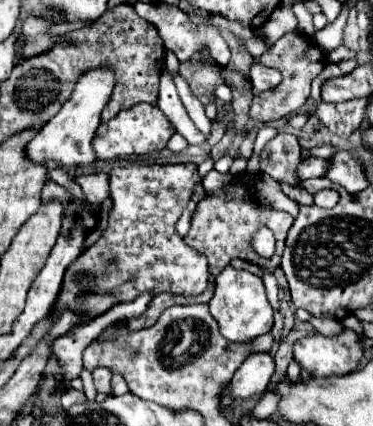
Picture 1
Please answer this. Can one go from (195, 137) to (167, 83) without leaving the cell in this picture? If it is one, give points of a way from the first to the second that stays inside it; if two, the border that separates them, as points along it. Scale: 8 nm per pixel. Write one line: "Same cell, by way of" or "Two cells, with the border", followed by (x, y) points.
Same cell, by way of (164, 99)

